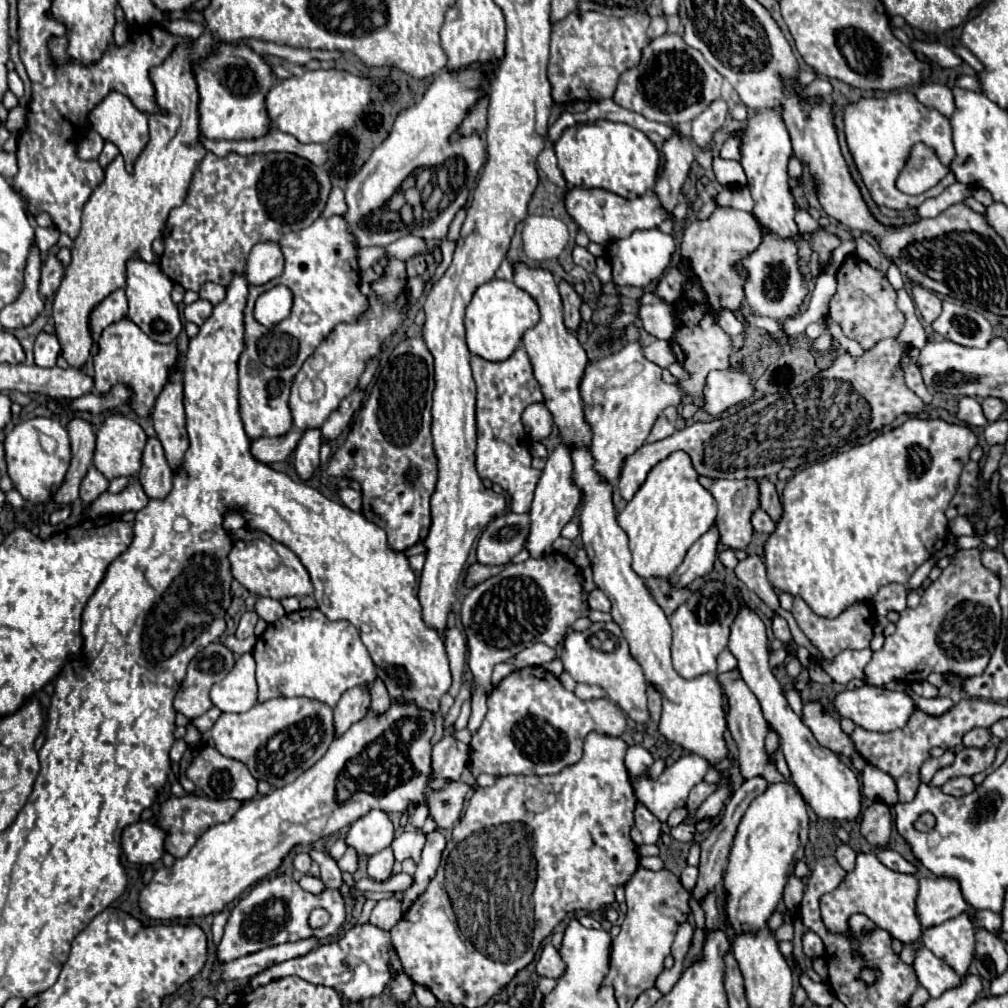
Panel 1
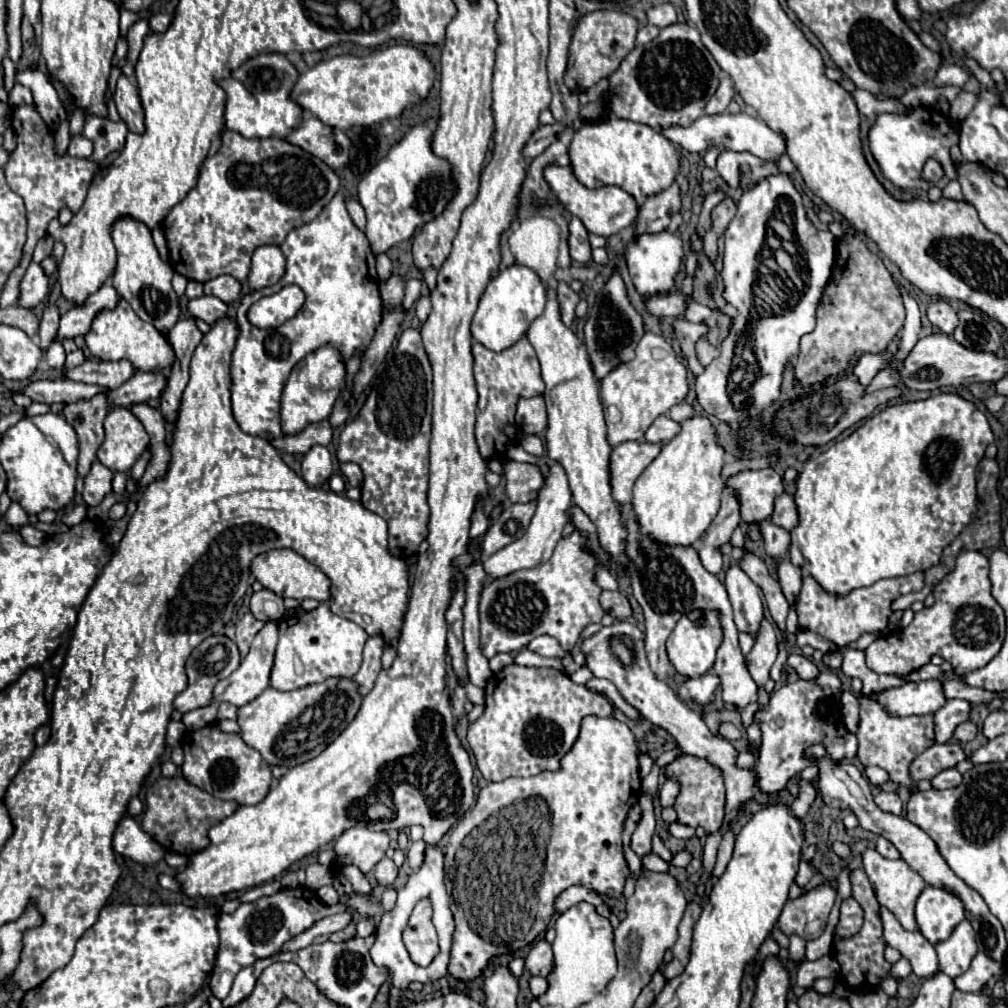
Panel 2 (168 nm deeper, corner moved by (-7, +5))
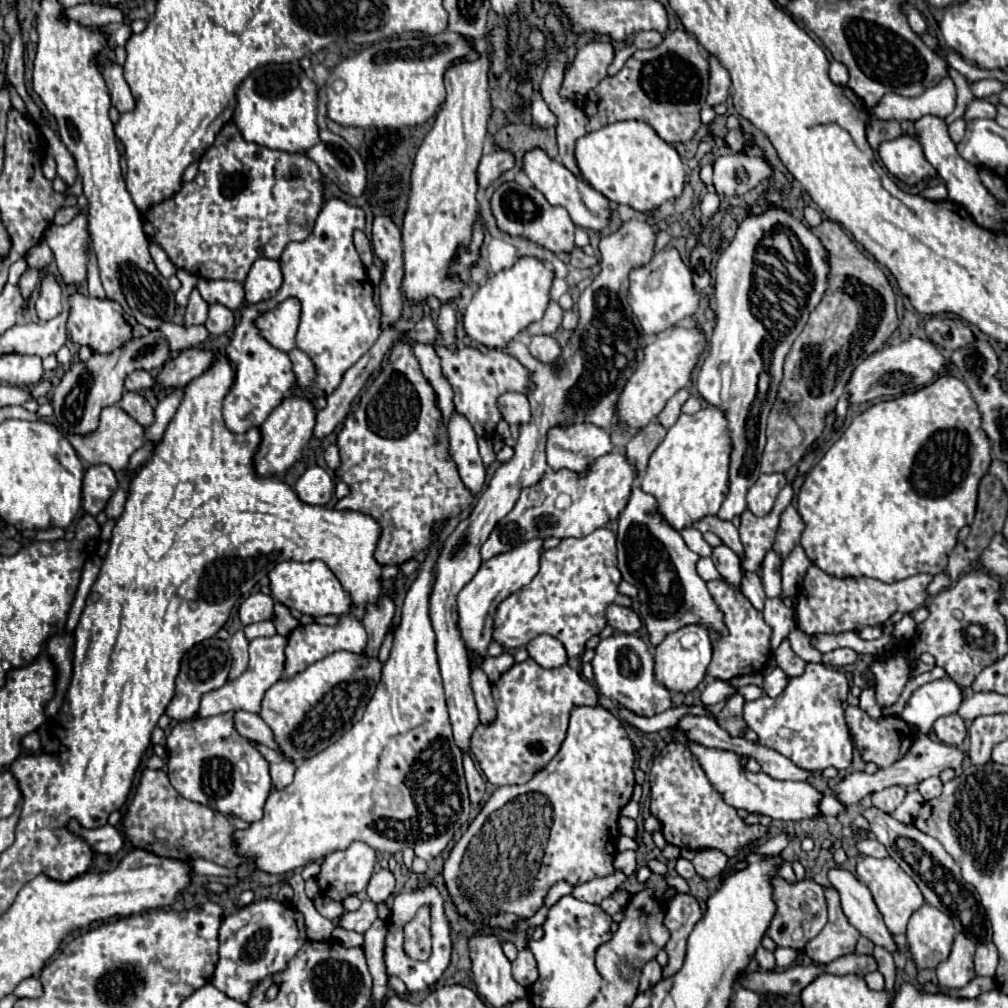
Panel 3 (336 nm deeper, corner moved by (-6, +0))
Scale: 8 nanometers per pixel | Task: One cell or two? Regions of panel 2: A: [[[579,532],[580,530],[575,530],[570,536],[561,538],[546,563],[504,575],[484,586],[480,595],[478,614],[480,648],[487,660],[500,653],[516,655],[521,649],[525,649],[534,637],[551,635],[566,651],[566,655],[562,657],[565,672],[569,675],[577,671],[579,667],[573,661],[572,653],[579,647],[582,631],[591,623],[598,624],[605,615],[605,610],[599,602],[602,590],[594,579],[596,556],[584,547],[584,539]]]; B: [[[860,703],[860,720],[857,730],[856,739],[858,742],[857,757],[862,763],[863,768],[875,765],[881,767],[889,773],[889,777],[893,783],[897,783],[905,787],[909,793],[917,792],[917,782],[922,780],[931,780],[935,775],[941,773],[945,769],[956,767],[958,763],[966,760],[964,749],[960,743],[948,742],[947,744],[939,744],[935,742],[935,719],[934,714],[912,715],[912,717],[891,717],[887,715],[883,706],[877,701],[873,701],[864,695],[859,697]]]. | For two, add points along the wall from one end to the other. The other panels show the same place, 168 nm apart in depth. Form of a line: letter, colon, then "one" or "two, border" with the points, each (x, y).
A: one
B: two, border (936, 742), (925, 748), (911, 762), (909, 773), (916, 782)

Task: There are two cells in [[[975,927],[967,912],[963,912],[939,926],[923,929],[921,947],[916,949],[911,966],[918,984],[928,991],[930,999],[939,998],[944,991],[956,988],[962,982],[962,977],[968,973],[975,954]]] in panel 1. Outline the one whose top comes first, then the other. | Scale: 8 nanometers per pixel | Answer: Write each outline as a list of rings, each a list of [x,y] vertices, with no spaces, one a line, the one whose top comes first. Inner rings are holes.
[[[963,912],[939,926],[923,929],[921,945],[963,977],[975,954],[975,927],[967,912]]]
[[[923,945],[916,949],[911,966],[918,984],[928,991],[930,999],[939,998],[944,991],[956,988],[962,982],[962,977]]]

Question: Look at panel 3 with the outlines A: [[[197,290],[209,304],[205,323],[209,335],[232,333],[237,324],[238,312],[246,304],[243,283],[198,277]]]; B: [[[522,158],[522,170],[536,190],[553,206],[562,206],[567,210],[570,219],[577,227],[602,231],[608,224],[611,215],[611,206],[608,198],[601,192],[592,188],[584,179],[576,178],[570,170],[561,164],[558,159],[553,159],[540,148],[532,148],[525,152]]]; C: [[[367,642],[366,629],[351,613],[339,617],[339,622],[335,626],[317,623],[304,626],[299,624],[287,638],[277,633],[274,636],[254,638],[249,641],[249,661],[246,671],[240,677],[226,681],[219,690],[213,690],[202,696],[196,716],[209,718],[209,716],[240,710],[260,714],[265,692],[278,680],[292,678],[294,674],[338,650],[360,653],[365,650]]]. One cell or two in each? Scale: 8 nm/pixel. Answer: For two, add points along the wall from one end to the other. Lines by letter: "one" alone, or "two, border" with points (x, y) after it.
A: two, border (209, 305), (221, 303), (237, 314)
B: one
C: two, border (287, 638), (284, 648), (283, 677)

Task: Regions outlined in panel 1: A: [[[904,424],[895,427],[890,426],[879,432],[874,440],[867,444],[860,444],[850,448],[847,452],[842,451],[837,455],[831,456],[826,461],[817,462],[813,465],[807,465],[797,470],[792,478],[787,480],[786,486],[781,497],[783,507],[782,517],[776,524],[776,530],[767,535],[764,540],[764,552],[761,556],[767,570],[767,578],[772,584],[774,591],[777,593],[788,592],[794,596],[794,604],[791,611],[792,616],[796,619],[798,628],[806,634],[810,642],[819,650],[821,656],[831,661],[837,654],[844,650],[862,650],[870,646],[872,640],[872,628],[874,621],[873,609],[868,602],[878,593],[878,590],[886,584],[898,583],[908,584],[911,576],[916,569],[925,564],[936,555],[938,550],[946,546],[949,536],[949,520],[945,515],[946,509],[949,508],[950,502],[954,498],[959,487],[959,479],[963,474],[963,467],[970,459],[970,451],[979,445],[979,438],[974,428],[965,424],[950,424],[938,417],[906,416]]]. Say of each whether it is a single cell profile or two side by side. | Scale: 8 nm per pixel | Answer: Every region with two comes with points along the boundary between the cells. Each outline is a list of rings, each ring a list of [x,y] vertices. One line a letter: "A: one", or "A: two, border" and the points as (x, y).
A: two, border (794, 596), (798, 594), (815, 613), (830, 618), (855, 601), (867, 602)

